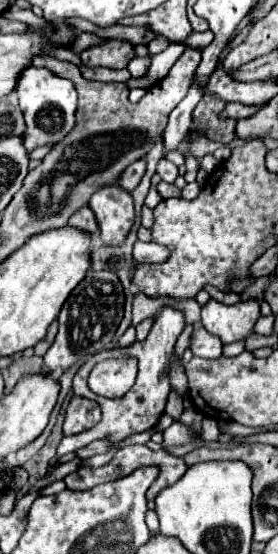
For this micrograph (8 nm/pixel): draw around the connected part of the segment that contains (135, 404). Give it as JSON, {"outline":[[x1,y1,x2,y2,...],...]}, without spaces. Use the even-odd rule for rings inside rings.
{"outline":[[163,308,161,314,157,316,157,320,153,322,153,328,147,336,145,342,135,342,131,348,115,348,115,350,103,350,103,352,97,352,95,356,91,356,75,374,73,378,73,392,75,396,81,396,81,398,89,398,89,400,95,400,101,410,103,410,103,418,101,422,91,428,89,432,81,432,77,436,67,436,61,440,59,448,57,448,57,458,63,456,63,454,69,454,69,452,75,452,83,446,87,446,89,442,93,440,101,440,101,438,107,438,109,440,109,450,119,450,119,442,133,436,133,434,139,434,139,432,147,432,147,430,153,430,165,410,165,402,167,402,167,396,171,392,171,384,169,384,169,358,173,354,173,346,175,346,175,340,177,336,183,332,185,328,185,320,183,320,183,314,177,312,177,310,171,310,171,308],[109,358,137,358,138,360,138,372,133,384,133,388,121,396,121,398,103,398,103,396,95,396,89,386,87,386,87,378,89,378,89,372,93,370,95,364,99,364,101,360,109,360]]}

